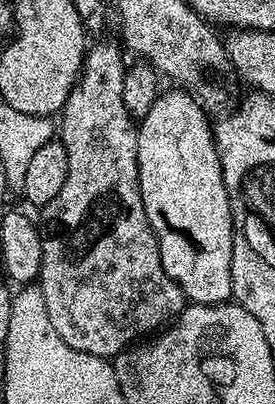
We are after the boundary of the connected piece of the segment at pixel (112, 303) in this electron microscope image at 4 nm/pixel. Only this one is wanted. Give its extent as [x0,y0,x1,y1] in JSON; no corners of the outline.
[37,41,185,359]

